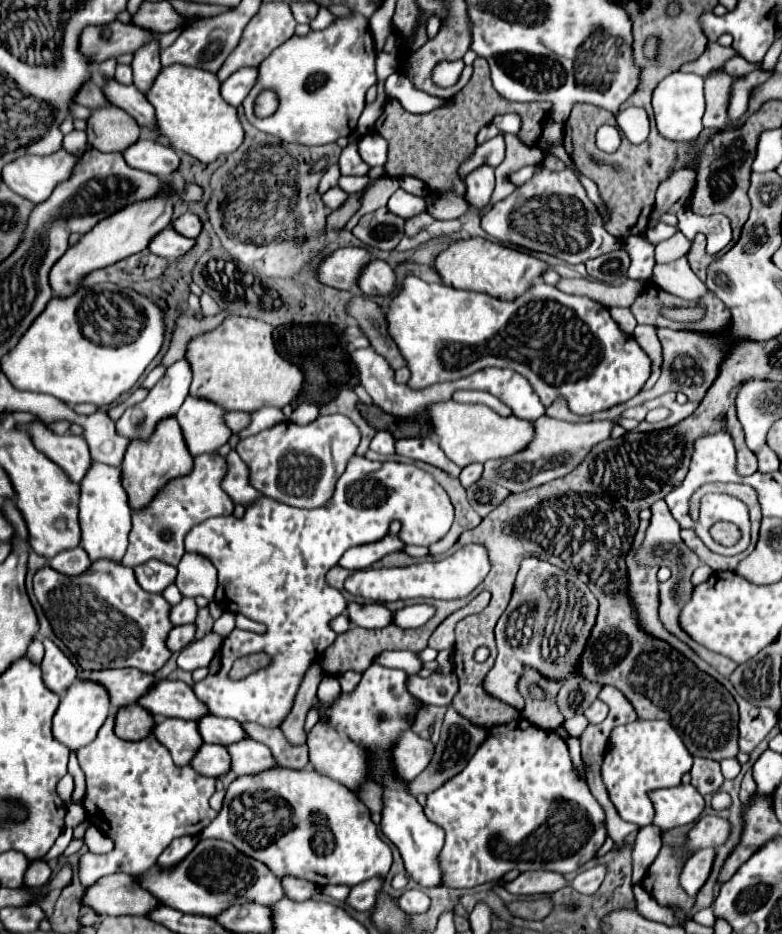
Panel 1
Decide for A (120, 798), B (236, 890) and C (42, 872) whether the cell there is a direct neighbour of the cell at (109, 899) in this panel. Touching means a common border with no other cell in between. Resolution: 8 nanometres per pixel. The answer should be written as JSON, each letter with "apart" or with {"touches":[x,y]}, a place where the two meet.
{"A":{"touches":[110,874]},"B":{"touches":[146,891]},"C":"apart"}

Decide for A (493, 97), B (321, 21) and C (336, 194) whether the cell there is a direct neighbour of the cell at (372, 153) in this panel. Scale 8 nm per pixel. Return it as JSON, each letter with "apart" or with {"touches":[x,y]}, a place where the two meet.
{"A":{"touches":[387,144]},"B":"apart","C":"apart"}

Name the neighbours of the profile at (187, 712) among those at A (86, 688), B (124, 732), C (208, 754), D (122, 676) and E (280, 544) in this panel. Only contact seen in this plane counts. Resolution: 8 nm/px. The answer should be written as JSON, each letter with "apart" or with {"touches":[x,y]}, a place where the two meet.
{"A":"apart","B":{"touches":[147,710]},"C":"apart","D":{"touches":[144,690]},"E":{"touches":[199,699]}}

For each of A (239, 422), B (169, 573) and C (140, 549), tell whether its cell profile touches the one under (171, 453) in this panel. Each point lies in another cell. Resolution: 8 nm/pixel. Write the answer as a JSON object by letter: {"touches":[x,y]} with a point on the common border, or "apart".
{"A":"apart","B":"apart","C":{"touches":[166,485]}}

